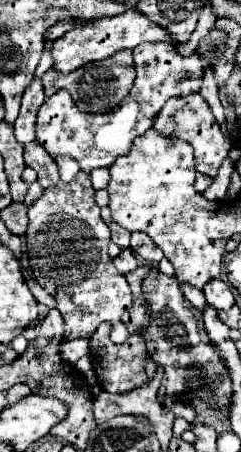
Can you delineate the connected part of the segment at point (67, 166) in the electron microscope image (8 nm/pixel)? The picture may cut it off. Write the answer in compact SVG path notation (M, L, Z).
M58 157L55 159L55 163L57 163L57 167L59 167L59 177L61 177L63 181L71 181L71 179L79 173L77 163L75 163L70 157Z

